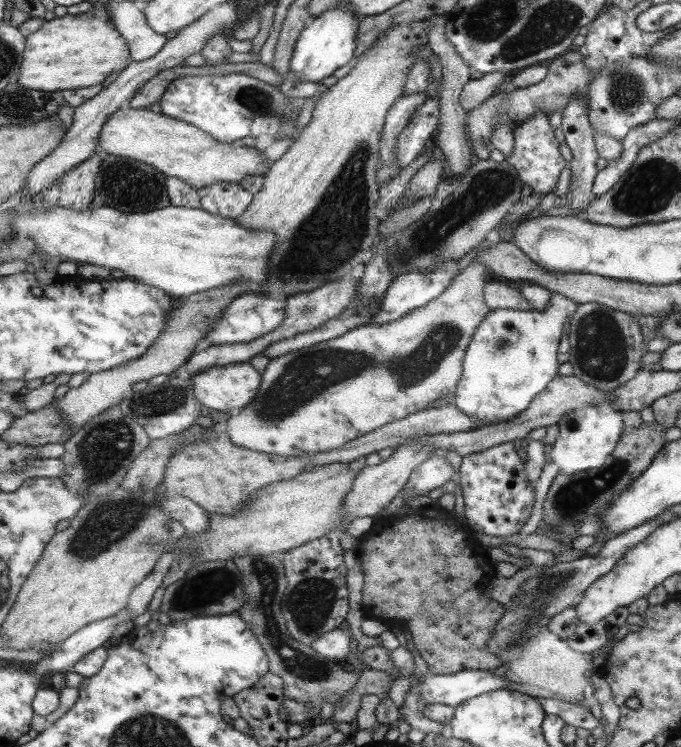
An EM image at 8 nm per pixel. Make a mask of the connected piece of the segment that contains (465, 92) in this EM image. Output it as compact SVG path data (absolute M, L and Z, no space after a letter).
M498 71L483 75L478 79L470 79L462 89L459 102L464 107L466 114L470 114L472 109L490 98L506 80L507 74L513 73L515 72Z

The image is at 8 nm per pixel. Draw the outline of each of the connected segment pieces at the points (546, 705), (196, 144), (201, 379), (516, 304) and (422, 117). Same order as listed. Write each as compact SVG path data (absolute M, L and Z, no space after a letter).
M534 698L541 702L541 706L545 709L546 714L562 718L568 726L586 728L586 730L589 731L593 731L596 726L601 726L601 722L599 722L587 708L550 698Z
M127 106L113 112L104 123L98 147L104 155L116 155L141 160L164 173L178 177L199 191L214 183L242 184L250 175L266 176L271 163L261 156L256 147L234 147L232 143L214 140L208 132L186 121L154 113L150 109Z
M232 363L228 365L214 365L200 373L192 375L194 394L196 398L208 408L224 413L236 413L238 410L249 406L257 398L263 382L262 373L248 363Z
M491 279L485 284L484 299L492 310L506 308L523 313L534 312L534 308L519 290Z
M426 96L426 101L418 107L411 116L408 126L398 134L396 140L396 159L398 167L406 167L412 164L416 157L424 152L428 142L432 140L440 122L439 97L432 99Z

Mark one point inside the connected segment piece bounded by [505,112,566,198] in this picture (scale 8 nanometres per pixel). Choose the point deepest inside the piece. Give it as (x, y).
(536, 156)

